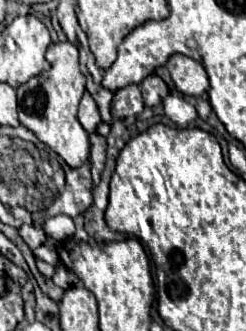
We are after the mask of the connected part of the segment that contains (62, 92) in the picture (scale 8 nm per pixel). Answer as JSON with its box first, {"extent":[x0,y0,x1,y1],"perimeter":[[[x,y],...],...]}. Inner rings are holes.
{"extent":[17,42,89,168],"perimeter":[[[71,42],[51,44],[47,48],[47,62],[51,64],[47,72],[17,88],[19,122],[33,130],[37,138],[57,152],[71,168],[77,168],[89,158],[89,134],[77,120],[77,106],[85,92],[85,76],[79,70],[79,50]]]}

